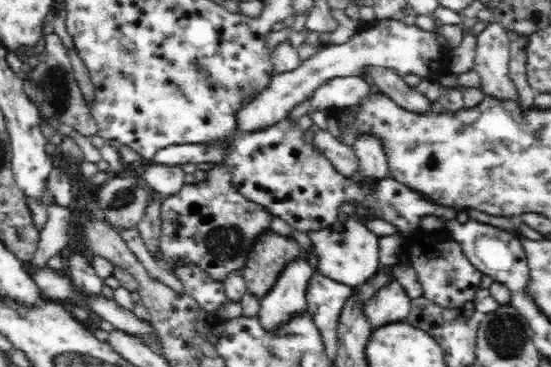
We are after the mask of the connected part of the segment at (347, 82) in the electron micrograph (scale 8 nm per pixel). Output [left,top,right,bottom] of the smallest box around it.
[289,76,370,118]

